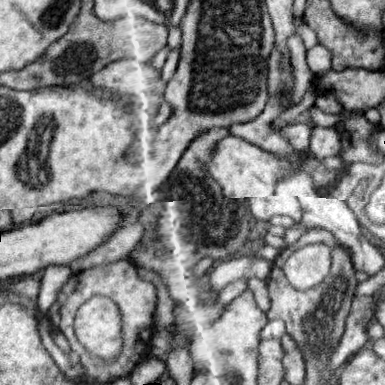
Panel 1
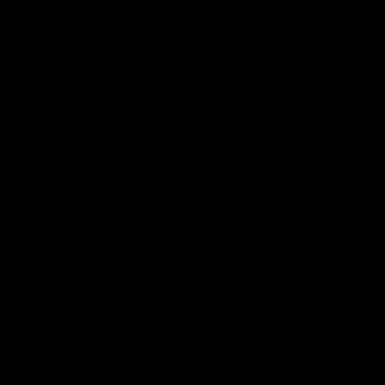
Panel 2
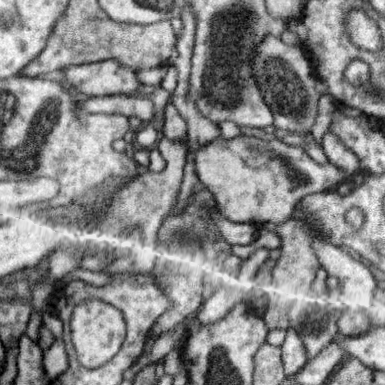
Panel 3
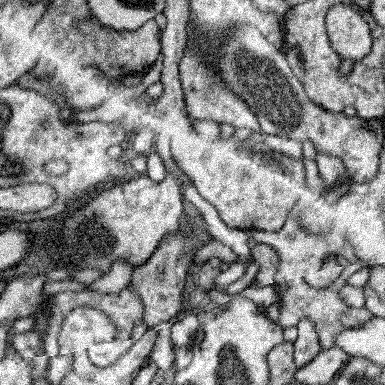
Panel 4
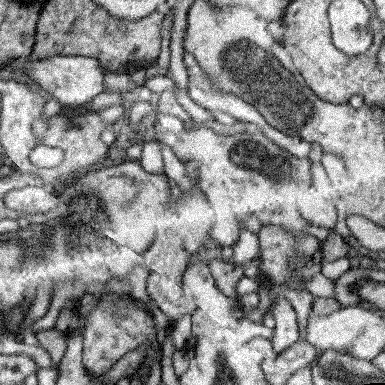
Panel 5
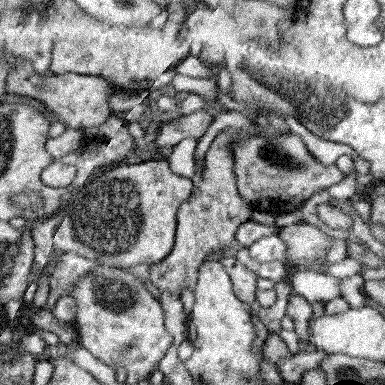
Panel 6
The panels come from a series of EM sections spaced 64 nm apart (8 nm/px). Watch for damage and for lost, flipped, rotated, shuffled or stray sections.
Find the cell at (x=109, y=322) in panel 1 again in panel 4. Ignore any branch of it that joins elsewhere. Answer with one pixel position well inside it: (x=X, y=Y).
(x=86, y=334)

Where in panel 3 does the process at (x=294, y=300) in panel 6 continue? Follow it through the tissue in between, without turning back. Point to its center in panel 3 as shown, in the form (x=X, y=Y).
(x=294, y=356)

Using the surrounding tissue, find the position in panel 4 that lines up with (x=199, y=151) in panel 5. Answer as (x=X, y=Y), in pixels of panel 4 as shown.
(x=206, y=161)

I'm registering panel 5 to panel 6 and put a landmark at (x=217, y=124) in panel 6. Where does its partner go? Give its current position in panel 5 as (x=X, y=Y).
(x=187, y=126)

